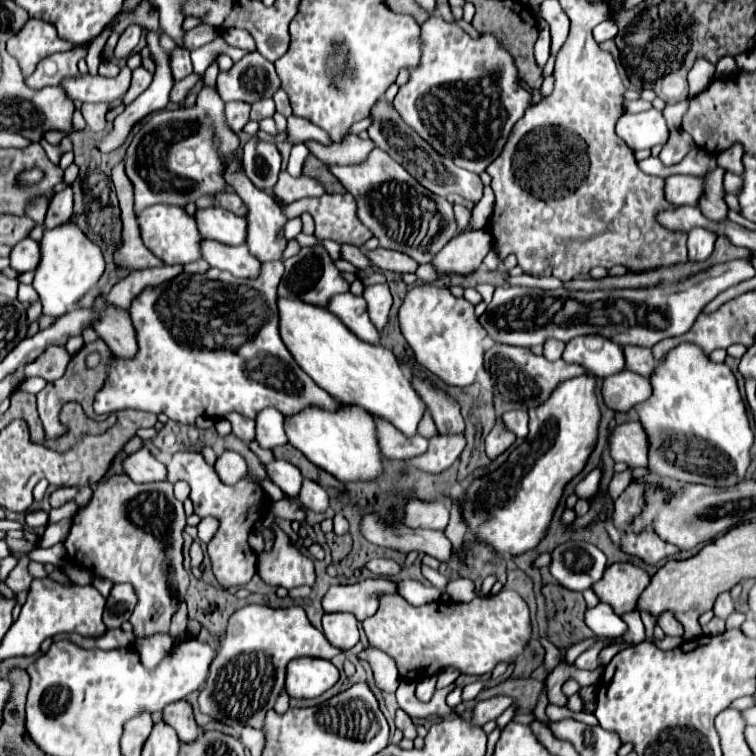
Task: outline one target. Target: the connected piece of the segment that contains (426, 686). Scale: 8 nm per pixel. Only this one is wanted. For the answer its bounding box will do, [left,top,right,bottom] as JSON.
[416,677,436,703]

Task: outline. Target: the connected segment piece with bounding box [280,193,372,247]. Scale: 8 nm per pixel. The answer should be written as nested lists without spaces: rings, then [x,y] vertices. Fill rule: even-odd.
[[[324,193],[322,197],[316,197],[316,199],[300,199],[300,201],[292,201],[292,203],[282,203],[280,201],[280,209],[284,211],[284,215],[288,219],[294,219],[294,217],[300,217],[302,213],[310,213],[312,219],[314,219],[314,237],[316,239],[332,239],[336,243],[348,243],[348,245],[356,245],[356,247],[362,247],[370,237],[372,237],[372,231],[368,231],[356,217],[356,203],[352,201],[352,195],[350,193]]]

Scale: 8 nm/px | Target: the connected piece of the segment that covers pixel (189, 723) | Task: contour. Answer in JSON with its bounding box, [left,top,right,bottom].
[164,701,198,743]

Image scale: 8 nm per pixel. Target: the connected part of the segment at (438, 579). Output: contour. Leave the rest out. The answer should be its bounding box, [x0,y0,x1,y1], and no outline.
[421,564,446,589]

